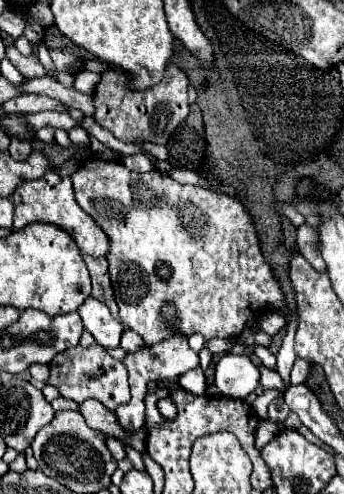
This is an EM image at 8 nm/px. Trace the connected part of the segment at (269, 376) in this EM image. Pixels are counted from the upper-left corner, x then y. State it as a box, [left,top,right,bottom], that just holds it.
[259,365,285,392]

